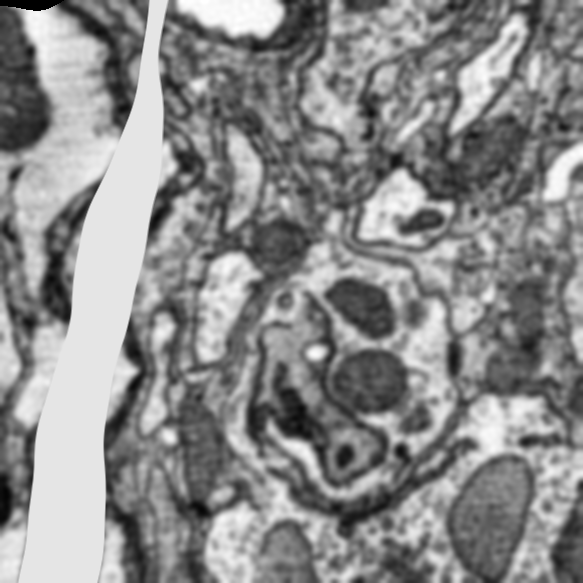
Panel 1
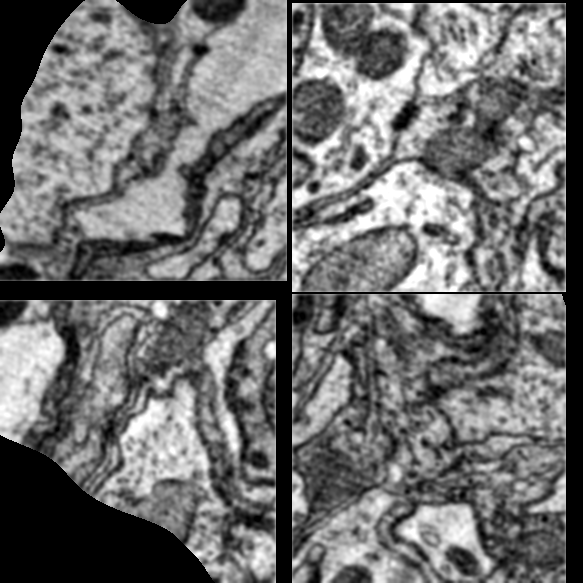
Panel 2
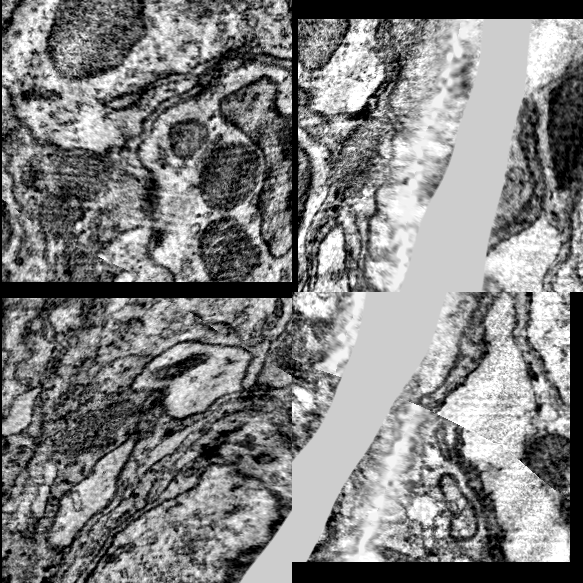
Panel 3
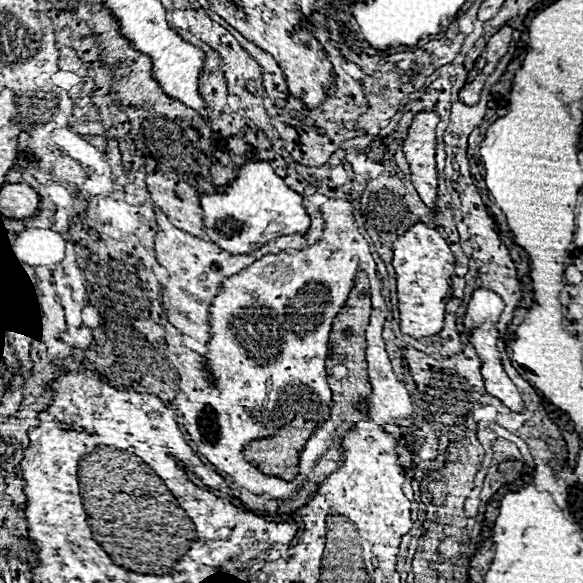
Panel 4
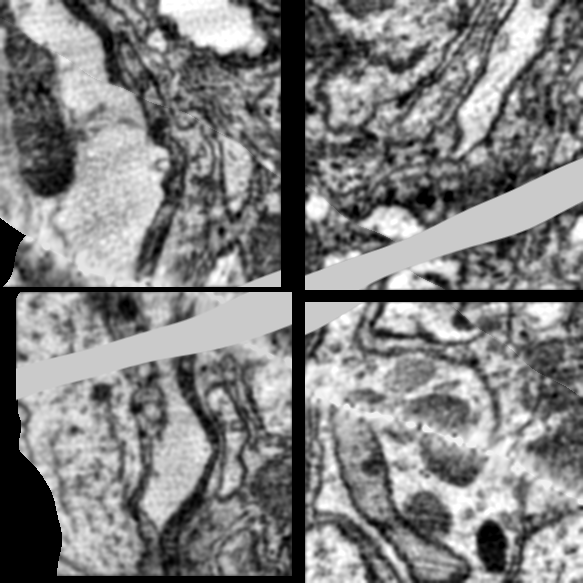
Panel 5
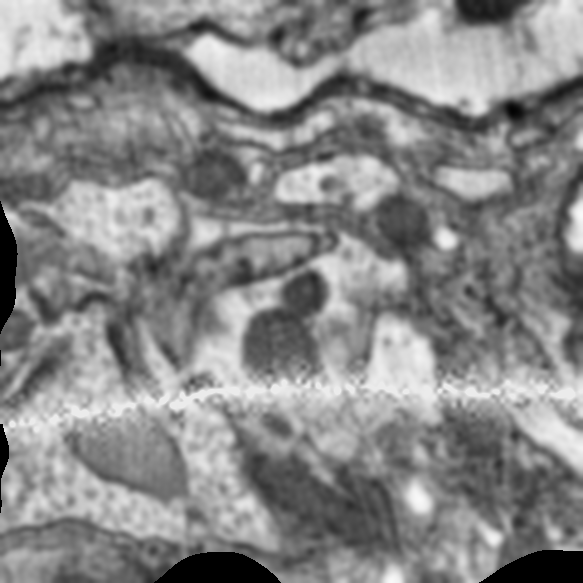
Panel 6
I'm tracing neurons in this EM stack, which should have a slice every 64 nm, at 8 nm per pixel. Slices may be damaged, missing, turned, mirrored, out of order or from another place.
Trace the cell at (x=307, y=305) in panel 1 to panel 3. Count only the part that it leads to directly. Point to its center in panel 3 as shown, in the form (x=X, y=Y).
(x=287, y=165)

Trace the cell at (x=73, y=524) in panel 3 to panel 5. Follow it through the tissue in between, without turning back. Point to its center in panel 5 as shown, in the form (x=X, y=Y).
(x=522, y=38)

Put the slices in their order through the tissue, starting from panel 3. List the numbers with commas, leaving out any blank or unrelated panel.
3, 1, 2, 4, 5, 6

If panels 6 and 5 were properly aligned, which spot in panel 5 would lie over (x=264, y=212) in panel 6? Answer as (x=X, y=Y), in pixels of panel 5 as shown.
(x=311, y=449)

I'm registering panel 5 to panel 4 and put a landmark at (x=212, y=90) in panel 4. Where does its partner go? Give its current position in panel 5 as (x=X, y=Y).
(x=435, y=148)

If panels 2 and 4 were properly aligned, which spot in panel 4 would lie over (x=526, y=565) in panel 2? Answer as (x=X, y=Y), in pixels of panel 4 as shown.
(x=182, y=180)

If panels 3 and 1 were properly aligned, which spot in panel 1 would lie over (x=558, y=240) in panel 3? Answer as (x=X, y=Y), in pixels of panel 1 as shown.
(x=14, y=409)

